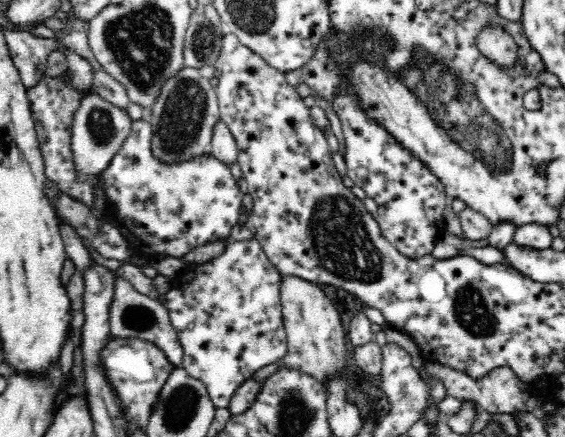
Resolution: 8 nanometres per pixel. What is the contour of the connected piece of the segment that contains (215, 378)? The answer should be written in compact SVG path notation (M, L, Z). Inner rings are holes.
M238 223L229 234L227 239L227 248L223 254L211 258L209 262L205 264L197 265L195 263L188 264L181 272L174 278L172 278L172 284L170 289L159 296L160 303L168 310L171 325L177 332L177 337L181 343L183 349L183 358L181 366L190 374L193 378L200 380L206 386L210 399L213 401L215 408L227 408L229 406L233 394L236 390L249 379L257 370L261 370L268 364L277 362L280 358L283 358L288 351L288 342L286 341L285 324L282 316L282 306L280 303L280 286L281 275L277 272L277 269L263 251L260 242L255 238L252 231L246 226L246 224Z

